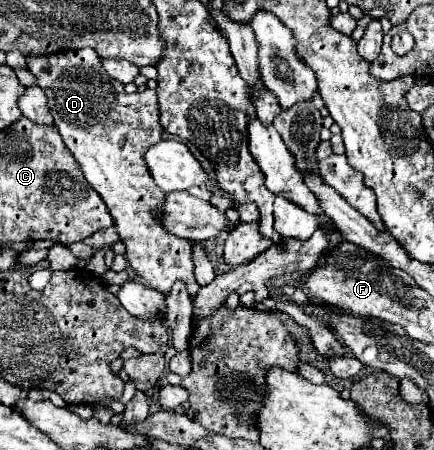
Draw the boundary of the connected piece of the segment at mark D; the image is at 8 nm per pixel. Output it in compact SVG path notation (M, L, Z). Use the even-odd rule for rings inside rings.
M91 48L51 56L29 56L27 64L29 72L37 78L37 86L41 86L49 98L49 110L65 146L79 162L85 180L107 204L115 228L127 246L125 256L135 274L161 294L169 294L175 282L183 282L193 300L201 286L195 280L191 242L163 230L157 218L161 218L159 206L163 206L167 192L155 186L143 162L143 154L151 144L159 142L163 134L155 90L147 88L127 94L121 82L105 74L101 58Z

